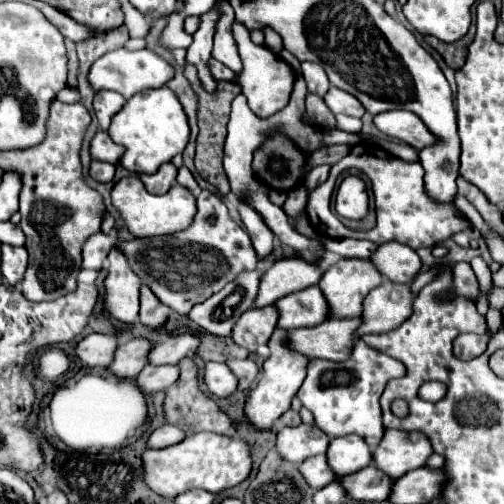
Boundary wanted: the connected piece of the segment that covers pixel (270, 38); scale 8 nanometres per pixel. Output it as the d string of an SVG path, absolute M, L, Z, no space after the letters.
M264 29L264 35L266 35L266 47L270 47L274 53L280 55L280 51L282 51L282 39L278 37L278 33L272 31L272 29Z

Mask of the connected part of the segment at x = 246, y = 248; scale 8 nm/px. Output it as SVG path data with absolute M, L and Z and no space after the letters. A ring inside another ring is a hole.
M200 191L196 203L196 221L188 229L168 237L120 241L114 233L102 231L88 237L82 247L82 267L100 271L108 251L112 247L120 247L142 283L154 289L156 297L160 297L160 301L172 307L176 313L188 315L196 303L206 301L212 293L218 293L240 271L252 271L258 265L258 255L250 243L248 233L232 221L222 199L210 191Z

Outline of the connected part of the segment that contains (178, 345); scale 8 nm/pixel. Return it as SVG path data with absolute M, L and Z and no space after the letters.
M190 333L168 337L168 339L164 339L164 343L158 343L152 349L150 363L152 365L172 365L172 363L176 365L180 359L188 357L190 353L196 353L200 343L202 341Z

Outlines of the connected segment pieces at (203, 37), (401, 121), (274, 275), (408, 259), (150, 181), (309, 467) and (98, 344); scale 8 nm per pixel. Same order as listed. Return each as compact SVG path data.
M216 7L200 17L200 29L194 33L194 43L188 47L188 55L186 55L186 61L198 69L202 89L210 95L216 91L216 79L212 77L208 67L208 61L212 57L212 35L216 25L214 17L216 17Z
M384 111L374 117L374 125L384 135L400 139L418 151L436 143L436 137L432 137L432 133L426 129L420 117L416 117L412 111Z
M284 257L264 273L256 297L256 307L272 305L280 297L316 285L320 277L322 267L318 263L308 263L302 257Z
M396 241L380 245L370 259L384 273L384 277L394 283L410 285L422 269L422 259L418 253L408 245L400 245Z
M164 163L156 173L152 173L152 175L142 173L140 179L142 179L144 187L148 189L148 193L162 195L172 187L172 183L176 179L176 167L172 163Z
M326 455L310 457L308 461L304 461L300 465L300 471L304 473L304 479L308 481L308 485L312 485L314 489L322 489L324 485L328 485L328 483L332 483L336 479L334 471L328 465Z
M92 333L88 337L84 337L78 347L76 347L76 357L88 365L100 365L100 367L108 367L114 359L114 351L118 347L120 339L116 335L104 335L104 333Z

